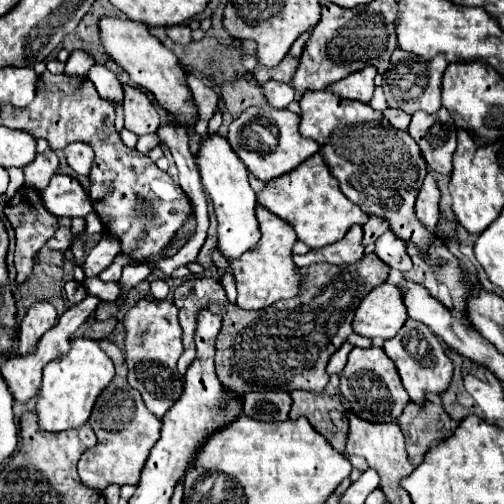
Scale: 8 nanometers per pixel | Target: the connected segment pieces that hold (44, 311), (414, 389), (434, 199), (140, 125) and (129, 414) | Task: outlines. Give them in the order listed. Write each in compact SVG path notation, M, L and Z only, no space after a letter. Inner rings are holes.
M48 302L30 306L18 326L18 336L16 336L14 348L10 352L14 352L14 354L32 352L32 348L36 348L36 340L40 340L40 336L48 328L52 328L52 324L56 324L56 318L58 318L56 310Z
M408 320L394 338L386 340L384 352L388 354L388 358L394 360L398 374L402 378L402 384L416 404L426 402L426 398L424 398L426 390L440 394L448 388L448 384L452 380L452 360L444 354L440 340L430 332L428 326L424 326L416 320Z
M430 174L426 176L424 186L422 186L420 192L418 192L414 212L416 212L416 218L420 218L420 222L428 228L430 232L434 232L436 222L438 222L438 218L440 218L440 192L438 192L436 180L434 180Z
M124 86L124 118L126 128L134 134L152 134L160 124L154 102L140 88Z
M98 340L98 344L114 362L116 376L96 398L88 424L92 426L98 442L82 454L78 462L78 474L84 484L90 484L96 490L104 490L108 484L138 484L148 454L160 436L160 420L144 406L140 392L128 386L122 350L110 340Z

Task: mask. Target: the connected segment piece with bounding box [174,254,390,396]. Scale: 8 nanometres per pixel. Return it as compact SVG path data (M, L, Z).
M366 254L366 256L364 256L360 262L356 262L356 264L348 264L348 266L314 264L314 266L308 266L308 268L296 268L296 272L298 272L298 276L302 278L302 280L300 280L300 294L298 294L296 298L284 300L284 306L282 306L282 308L280 308L280 303L282 301L279 301L274 304L274 306L268 306L268 308L264 308L264 310L260 310L260 312L254 312L254 310L242 310L240 306L230 304L228 298L226 298L226 292L224 292L222 284L220 284L218 280L214 280L214 278L196 278L196 280L186 280L186 282L182 282L182 284L174 290L174 304L176 304L178 310L180 310L180 326L182 326L182 332L184 332L184 336L182 336L182 340L184 340L184 354L182 354L180 360L178 360L178 372L182 374L182 378L184 378L186 370L188 370L188 366L190 366L190 364L194 362L194 358L196 358L196 344L194 344L196 318L198 318L198 314L200 314L202 310L210 310L210 312L222 316L222 328L220 328L220 332L218 332L218 336L216 336L216 356L214 356L214 362L216 362L216 374L218 374L218 380L220 380L222 388L226 390L226 394L238 394L238 396L242 396L242 394L246 394L246 392L250 392L250 390L268 390L268 388L282 388L282 390L286 390L286 392L290 392L290 390L322 392L322 390L326 388L326 384L328 384L326 364L328 364L330 356L332 356L332 354L346 342L346 338L352 334L352 326L350 326L350 324L352 324L352 316L354 316L354 312L356 312L360 300L362 300L372 288L376 288L376 284L382 284L382 282L386 280L390 268L388 268L376 254Z

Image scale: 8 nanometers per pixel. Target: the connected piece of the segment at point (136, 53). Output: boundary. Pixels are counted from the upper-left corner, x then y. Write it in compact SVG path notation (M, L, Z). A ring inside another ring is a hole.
M104 16L98 22L98 30L100 30L100 40L102 40L106 54L128 72L128 76L134 84L152 92L154 98L170 114L176 116L176 122L186 124L192 132L192 126L196 122L196 106L194 106L192 94L190 94L186 80L184 80L186 72L184 72L184 68L180 68L180 62L174 56L174 52L168 50L166 46L162 46L162 42L158 38L154 38L144 24L136 24L128 18Z

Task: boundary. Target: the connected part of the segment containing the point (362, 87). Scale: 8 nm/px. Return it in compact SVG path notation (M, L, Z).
M368 64L368 68L362 68L350 76L346 76L344 80L338 80L334 84L330 84L328 88L336 94L340 94L340 98L348 98L348 100L358 100L358 102L370 102L372 92L374 92L374 76L376 76L376 68L372 64Z

